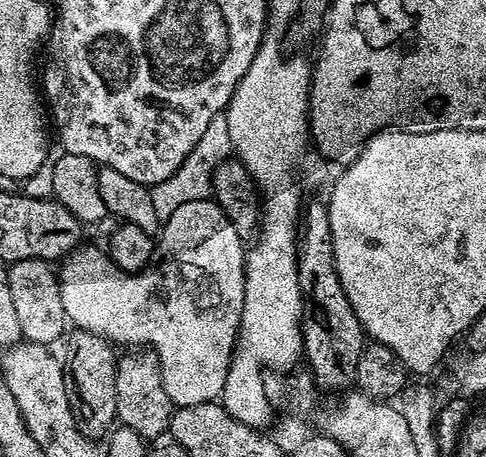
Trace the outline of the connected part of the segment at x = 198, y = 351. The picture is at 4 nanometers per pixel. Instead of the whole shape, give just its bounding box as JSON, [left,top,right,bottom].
[59,199,246,406]

